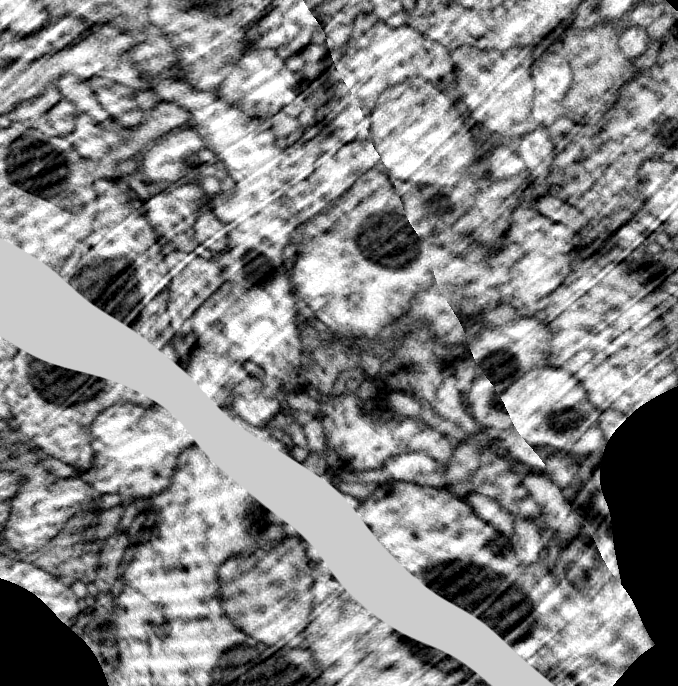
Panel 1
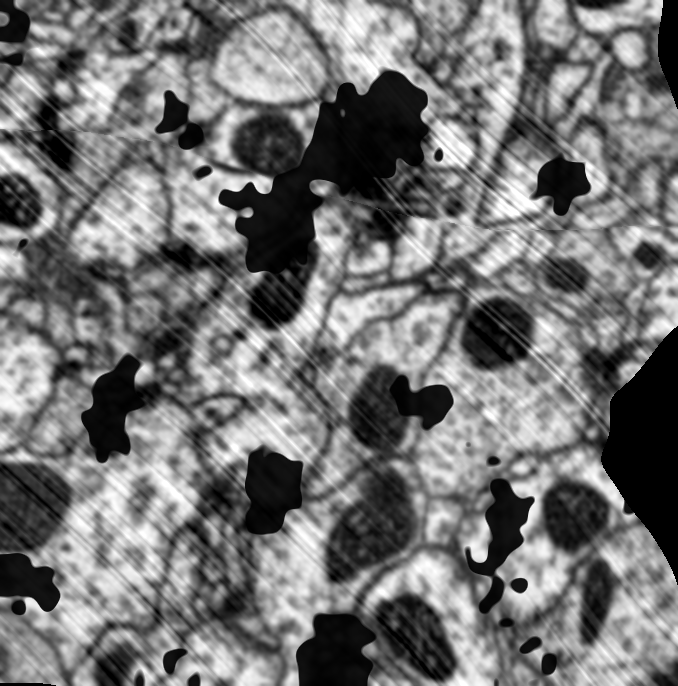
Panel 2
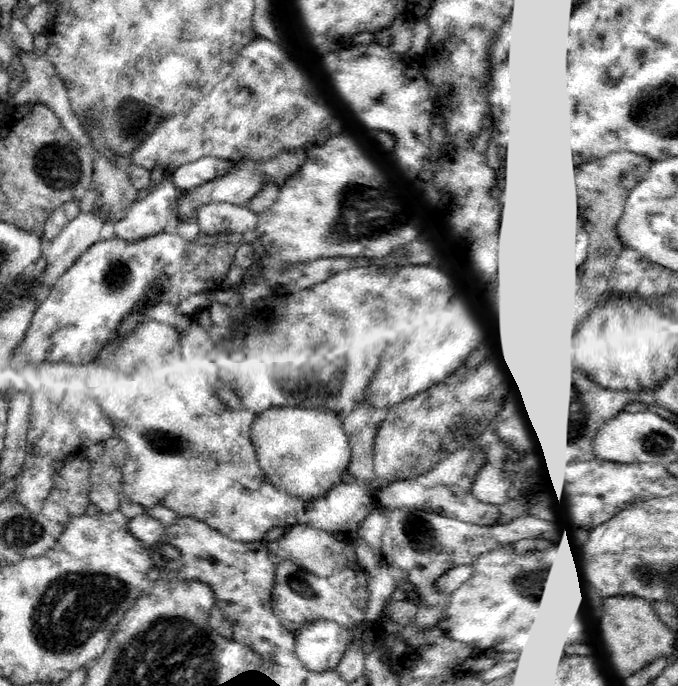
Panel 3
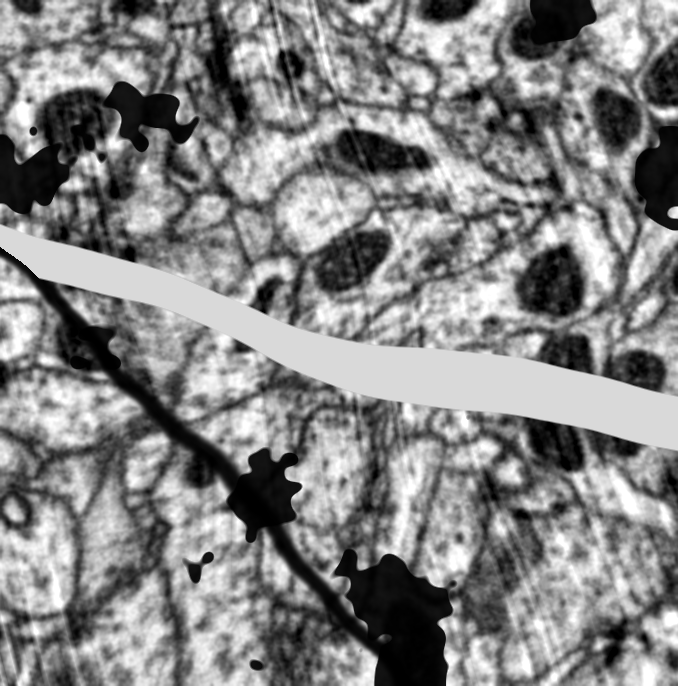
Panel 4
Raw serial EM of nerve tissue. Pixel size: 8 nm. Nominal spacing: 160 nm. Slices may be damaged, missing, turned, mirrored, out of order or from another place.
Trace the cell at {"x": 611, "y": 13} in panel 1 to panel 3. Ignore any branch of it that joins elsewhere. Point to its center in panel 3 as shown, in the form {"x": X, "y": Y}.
{"x": 321, "y": 646}

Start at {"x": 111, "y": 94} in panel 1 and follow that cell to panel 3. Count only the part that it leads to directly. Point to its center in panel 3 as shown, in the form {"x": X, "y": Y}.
{"x": 154, "y": 213}

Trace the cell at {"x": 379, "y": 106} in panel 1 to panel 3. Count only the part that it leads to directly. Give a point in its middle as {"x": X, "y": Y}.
{"x": 304, "y": 454}

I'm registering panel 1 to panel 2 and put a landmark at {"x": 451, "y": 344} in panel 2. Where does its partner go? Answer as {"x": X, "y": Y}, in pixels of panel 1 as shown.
{"x": 70, "y": 208}

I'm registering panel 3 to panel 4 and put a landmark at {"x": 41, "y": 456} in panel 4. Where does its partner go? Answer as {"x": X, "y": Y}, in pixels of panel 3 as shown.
{"x": 661, "y": 287}

